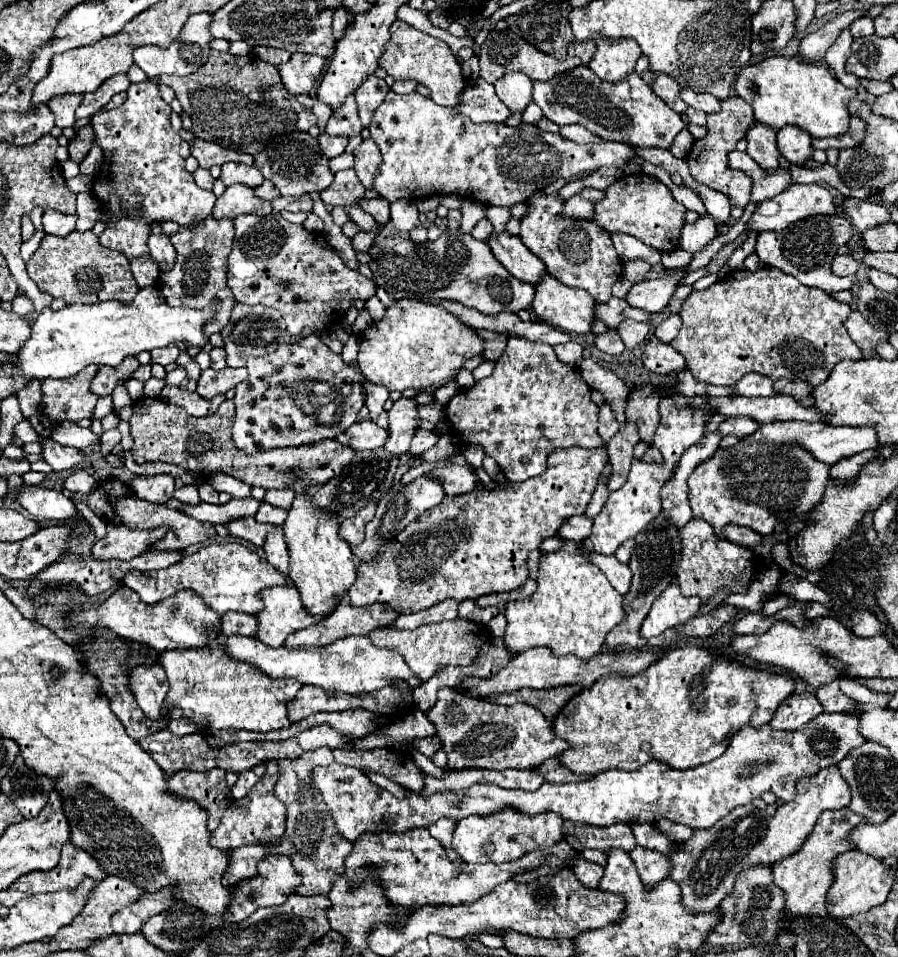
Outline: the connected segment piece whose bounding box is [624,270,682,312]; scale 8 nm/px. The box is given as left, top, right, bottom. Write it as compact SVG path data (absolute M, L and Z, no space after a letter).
M676 270L672 276L666 276L660 280L646 280L646 282L634 284L624 300L630 306L642 308L646 312L660 312L662 308L666 308L670 294L674 292L680 280L682 280L682 272Z

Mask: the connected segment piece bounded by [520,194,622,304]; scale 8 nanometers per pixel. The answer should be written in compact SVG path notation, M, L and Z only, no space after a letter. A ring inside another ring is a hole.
M556 194L534 196L526 216L520 220L520 238L548 268L548 272L566 286L584 288L592 294L598 304L612 298L612 284L622 276L622 260L618 258L612 238L606 230L596 226L592 220L570 222L560 218L562 202Z

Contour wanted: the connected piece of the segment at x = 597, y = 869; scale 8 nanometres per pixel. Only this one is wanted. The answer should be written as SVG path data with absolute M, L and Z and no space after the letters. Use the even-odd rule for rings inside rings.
M578 856L578 862L574 862L572 868L576 870L574 874L578 874L580 882L586 884L586 886L592 886L592 888L598 886L598 882L600 882L600 878L604 874L604 868L602 866L598 866L594 862L586 862L582 856Z

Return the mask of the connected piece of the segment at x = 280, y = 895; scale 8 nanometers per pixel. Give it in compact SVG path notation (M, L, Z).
M270 856L266 860L262 860L258 864L258 876L252 878L252 882L240 882L234 890L234 898L230 904L230 910L226 914L226 922L242 922L244 918L248 918L252 912L256 912L258 908L272 908L272 906L280 906L282 902L286 902L286 898L290 896L290 892L302 882L300 874L292 868L290 858L286 856Z

